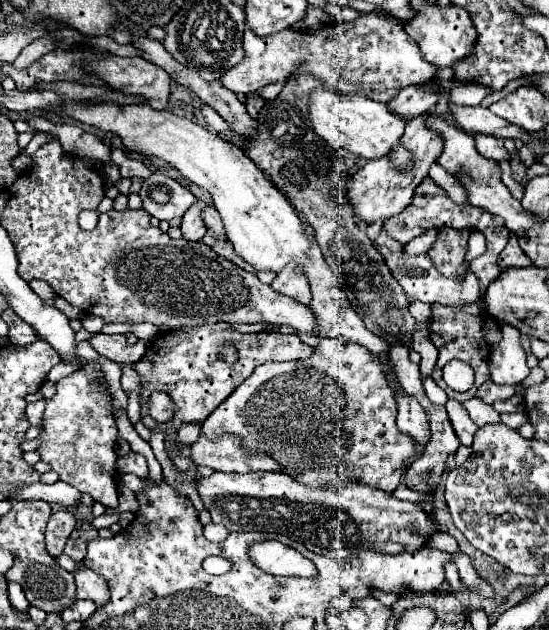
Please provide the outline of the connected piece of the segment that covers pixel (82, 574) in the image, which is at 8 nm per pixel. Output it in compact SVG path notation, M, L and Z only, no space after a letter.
M82 567L80 571L74 573L74 579L76 579L76 587L78 587L78 591L76 591L78 599L90 599L96 603L96 607L102 607L104 603L108 603L110 589L102 575L90 571L88 567Z

